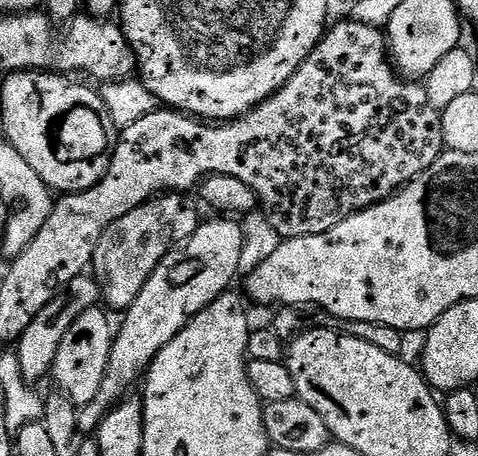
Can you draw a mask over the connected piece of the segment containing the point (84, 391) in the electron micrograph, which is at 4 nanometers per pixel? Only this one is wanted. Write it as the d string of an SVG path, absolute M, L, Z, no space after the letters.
M100 306L87 308L72 323L70 330L66 330L66 338L62 338L62 346L58 346L58 354L54 358L51 379L56 379L55 387L77 406L91 402L102 386L102 378L106 378L106 366L110 362L114 339L114 323L107 314Z

